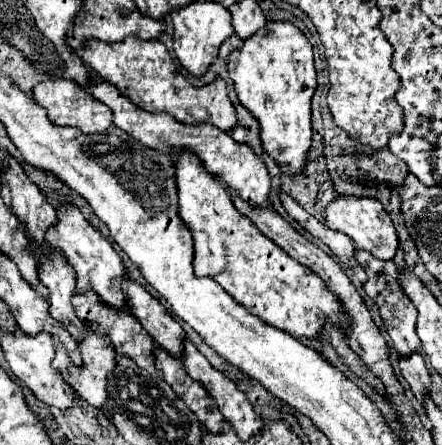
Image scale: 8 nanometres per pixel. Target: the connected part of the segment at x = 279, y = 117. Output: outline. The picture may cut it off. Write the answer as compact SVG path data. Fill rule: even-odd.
M289 21L267 23L259 33L243 41L243 47L229 55L229 77L235 83L237 97L243 107L247 107L259 123L259 137L265 153L279 163L281 173L301 175L307 161L307 151L311 147L311 97L317 89L317 73L313 65L313 49L305 35Z

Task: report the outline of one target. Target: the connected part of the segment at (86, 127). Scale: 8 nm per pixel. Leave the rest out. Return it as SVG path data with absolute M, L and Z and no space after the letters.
M49 79L43 83L37 83L33 87L33 97L39 105L47 109L47 117L51 123L57 125L69 125L77 127L83 133L103 133L107 127L113 123L113 113L107 105L101 105L91 97L87 89L83 89L77 81L73 79Z

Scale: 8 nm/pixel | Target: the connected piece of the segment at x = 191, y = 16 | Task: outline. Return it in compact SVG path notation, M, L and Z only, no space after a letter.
M207 1L207 3L191 3L183 9L177 9L171 13L173 25L175 25L175 33L173 33L173 41L175 41L175 55L179 59L179 63L195 77L201 77L209 65L217 59L219 55L219 47L233 35L233 25L231 25L231 13L227 9L221 9L221 5L217 5L215 1Z

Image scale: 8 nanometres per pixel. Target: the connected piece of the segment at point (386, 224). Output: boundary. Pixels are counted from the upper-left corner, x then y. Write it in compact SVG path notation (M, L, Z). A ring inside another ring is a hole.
M337 195L327 207L325 207L325 223L329 229L341 231L347 237L351 237L353 245L357 249L365 249L369 251L373 257L389 261L393 259L399 241L397 241L397 233L395 233L395 225L389 217L389 213L385 213L383 205L377 199L371 197L345 197L345 195Z

